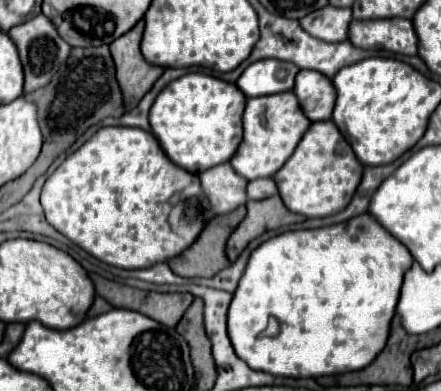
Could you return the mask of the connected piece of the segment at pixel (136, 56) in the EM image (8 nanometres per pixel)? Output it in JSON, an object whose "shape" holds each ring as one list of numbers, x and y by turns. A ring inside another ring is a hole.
{"shape":[[144,21,134,25,126,35,118,37,110,45,126,109,134,109,140,103,140,99,150,91,150,87,156,83,156,79,164,73,164,67,152,65,144,59,140,51,142,33]]}

